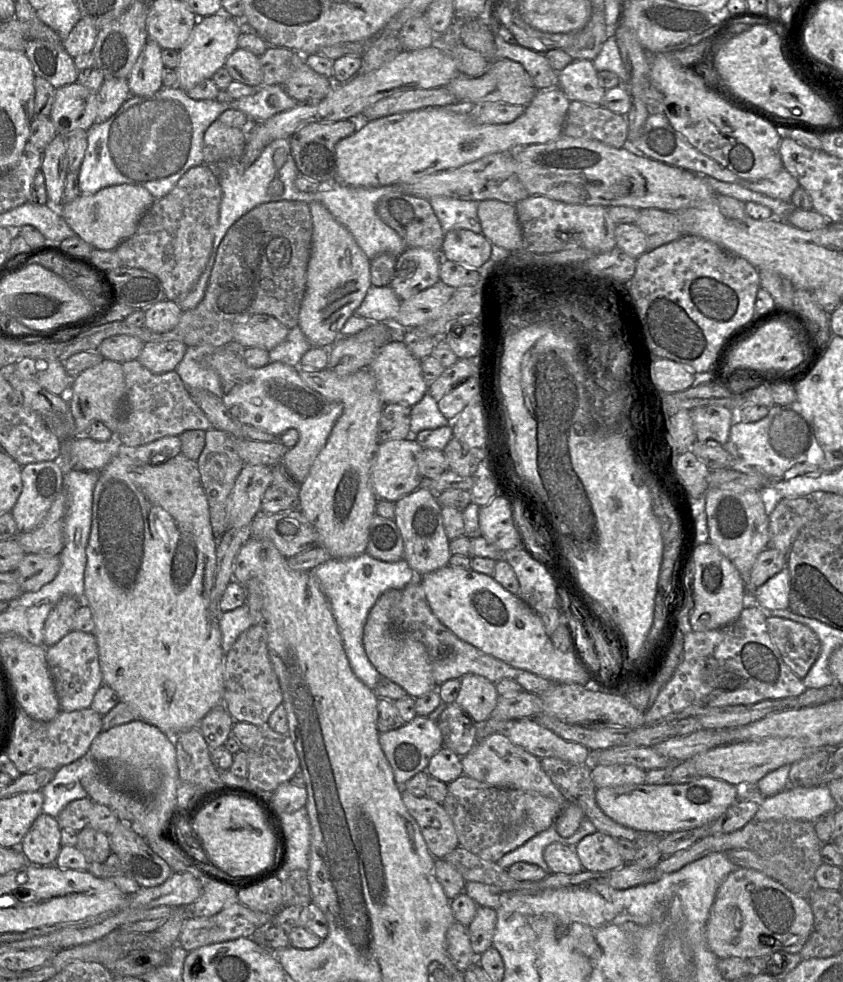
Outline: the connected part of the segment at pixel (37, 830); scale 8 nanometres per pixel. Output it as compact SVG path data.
M45 813L38 815L18 847L28 863L54 865L61 849L61 829L55 817Z

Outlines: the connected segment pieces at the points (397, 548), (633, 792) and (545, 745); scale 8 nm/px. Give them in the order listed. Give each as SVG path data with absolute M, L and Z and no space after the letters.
M373 516L369 527L366 552L384 562L397 562L404 558L404 543L394 519Z
M700 777L684 784L626 784L596 789L598 807L618 824L644 833L668 834L705 826L723 815L738 799L738 788L724 780Z
M522 718L513 722L506 731L506 736L513 744L539 759L553 757L574 764L591 762L591 751L584 745L559 737L532 718Z

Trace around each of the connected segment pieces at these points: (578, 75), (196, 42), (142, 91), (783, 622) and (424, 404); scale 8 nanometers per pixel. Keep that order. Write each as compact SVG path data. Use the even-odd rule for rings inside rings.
M575 60L558 72L559 87L572 101L602 105L606 89L600 84L598 72L590 60Z
M223 12L198 19L188 42L179 50L176 86L186 92L202 80L212 79L214 73L225 65L227 57L238 48L241 33L239 20Z
M150 39L133 65L127 78L131 95L150 96L163 87L162 48Z
M779 617L766 620L769 635L786 664L803 679L820 653L817 635L806 625Z
M428 392L411 407L410 433L415 436L422 430L435 429L451 424L441 413L436 401Z

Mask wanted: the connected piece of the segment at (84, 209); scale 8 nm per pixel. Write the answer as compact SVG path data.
M120 184L104 187L95 194L81 194L70 203L63 203L60 215L74 233L94 249L115 250L137 229L145 212L154 204L155 198L139 185Z

